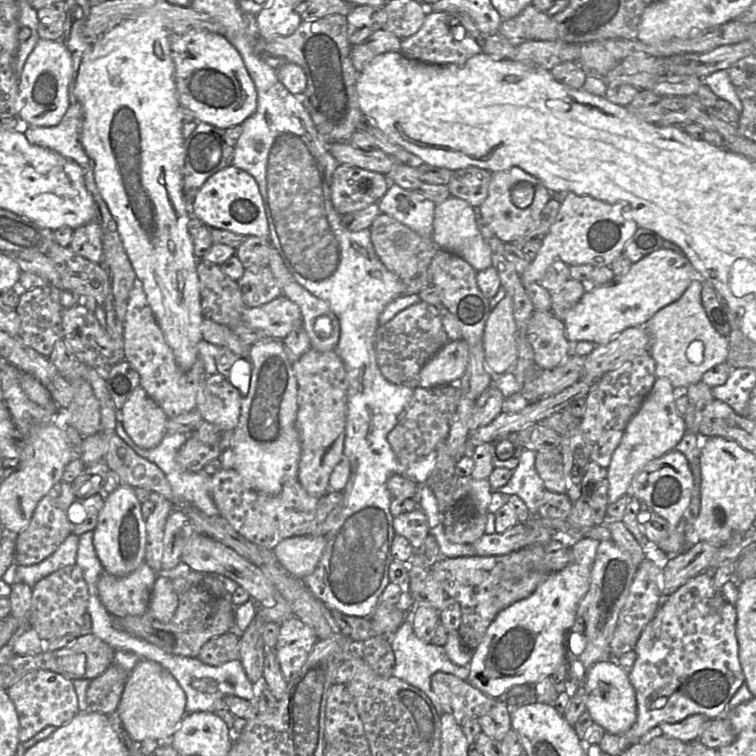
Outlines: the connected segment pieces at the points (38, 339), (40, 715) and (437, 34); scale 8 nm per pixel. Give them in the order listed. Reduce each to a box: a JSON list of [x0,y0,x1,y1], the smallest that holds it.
[[16,284,63,357],[8,669,81,742],[400,12,482,65]]

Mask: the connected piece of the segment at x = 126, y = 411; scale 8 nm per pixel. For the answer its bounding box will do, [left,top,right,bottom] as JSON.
[120,386,169,449]

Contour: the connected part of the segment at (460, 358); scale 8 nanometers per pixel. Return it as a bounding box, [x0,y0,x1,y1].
[418,340,469,387]

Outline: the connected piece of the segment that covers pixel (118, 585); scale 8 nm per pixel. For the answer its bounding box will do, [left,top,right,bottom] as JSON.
[97,562,156,616]

